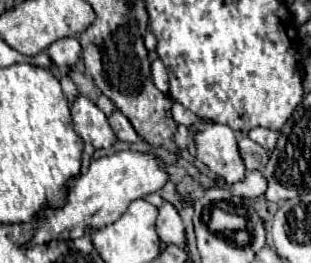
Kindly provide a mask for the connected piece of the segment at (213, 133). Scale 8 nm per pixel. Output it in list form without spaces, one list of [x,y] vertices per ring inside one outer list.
[[[194,124],[192,130],[196,132],[194,140],[196,140],[196,158],[200,162],[204,162],[212,172],[216,172],[218,176],[222,176],[228,184],[240,182],[246,176],[246,168],[244,168],[244,160],[240,160],[240,150],[236,144],[236,134],[230,126],[224,124]]]

